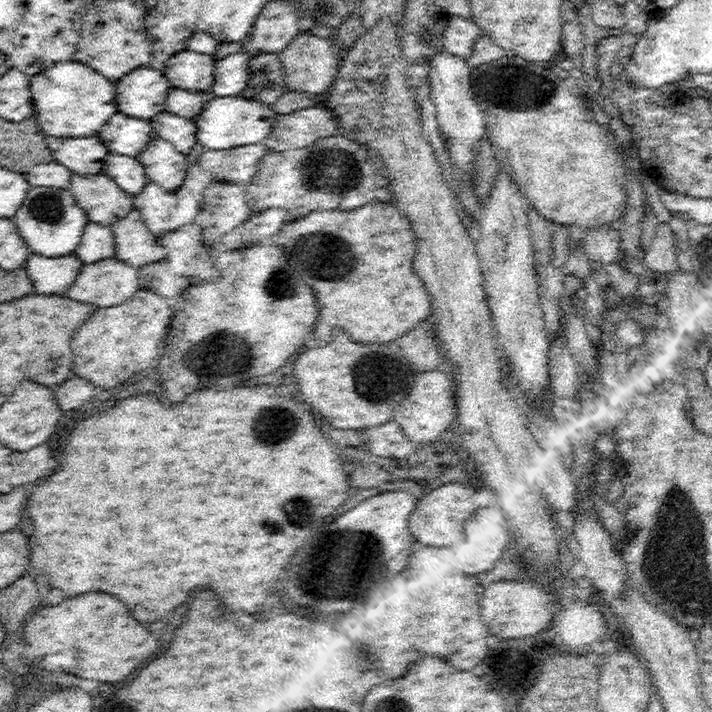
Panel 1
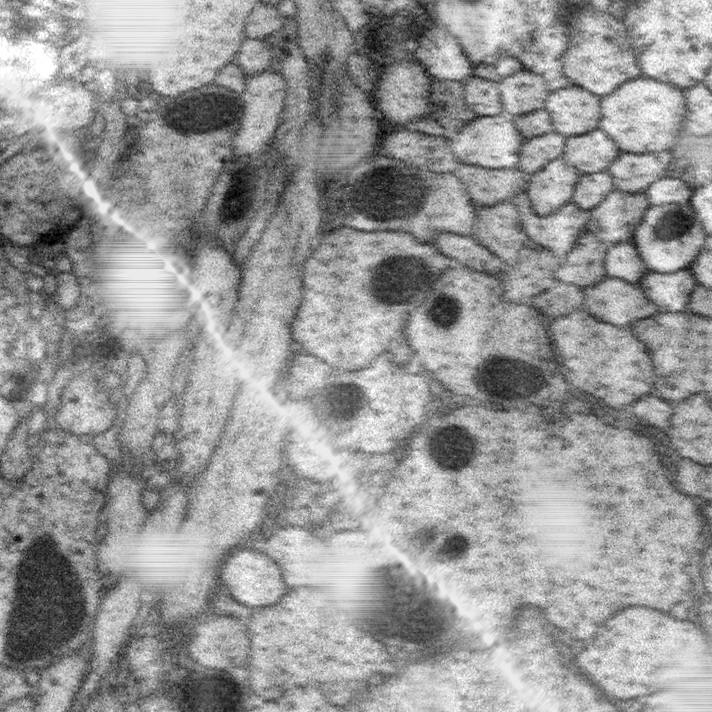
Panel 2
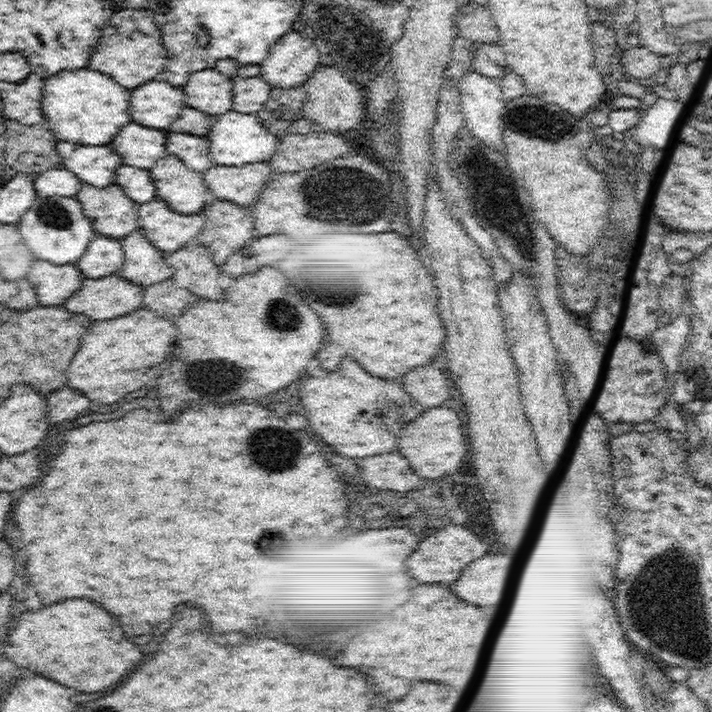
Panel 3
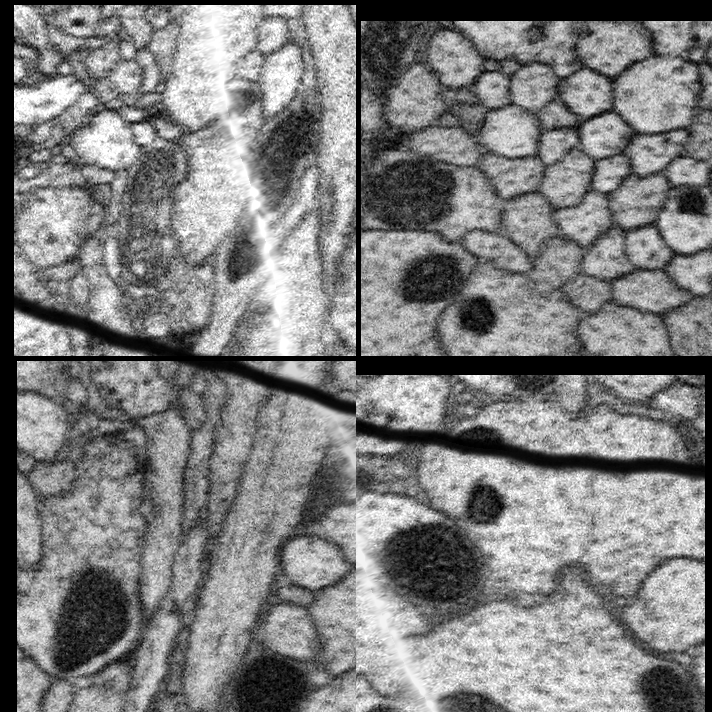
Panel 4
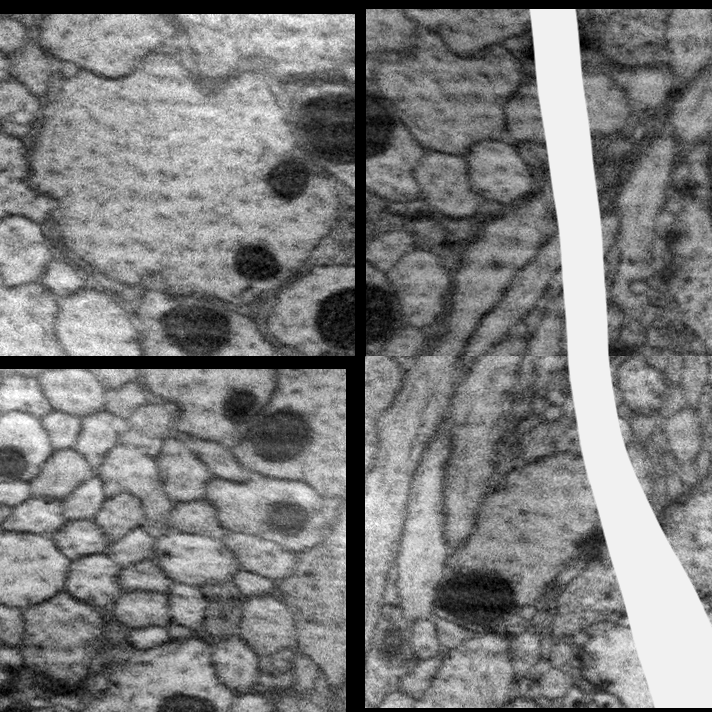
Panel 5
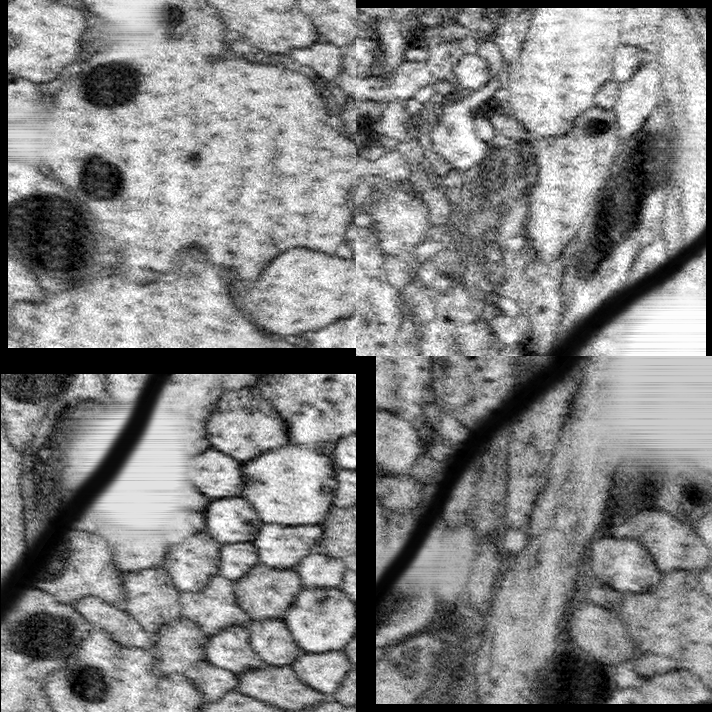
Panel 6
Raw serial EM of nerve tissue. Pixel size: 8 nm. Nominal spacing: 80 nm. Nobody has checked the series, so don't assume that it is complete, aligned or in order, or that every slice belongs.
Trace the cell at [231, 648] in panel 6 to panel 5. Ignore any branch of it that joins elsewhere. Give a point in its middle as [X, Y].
[98, 431]

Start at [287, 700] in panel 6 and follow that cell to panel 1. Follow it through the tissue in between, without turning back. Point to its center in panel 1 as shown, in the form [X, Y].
[102, 283]

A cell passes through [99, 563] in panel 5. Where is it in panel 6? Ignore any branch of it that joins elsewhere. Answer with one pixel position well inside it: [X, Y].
[219, 476]

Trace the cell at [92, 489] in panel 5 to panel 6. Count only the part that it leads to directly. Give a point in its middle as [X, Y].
[237, 559]

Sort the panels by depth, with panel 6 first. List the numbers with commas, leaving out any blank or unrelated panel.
6, 4, 3, 2, 1, 5

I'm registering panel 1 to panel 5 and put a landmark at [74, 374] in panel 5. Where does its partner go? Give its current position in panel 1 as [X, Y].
[107, 297]

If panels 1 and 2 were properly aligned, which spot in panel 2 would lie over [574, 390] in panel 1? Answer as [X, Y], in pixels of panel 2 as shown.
[162, 434]

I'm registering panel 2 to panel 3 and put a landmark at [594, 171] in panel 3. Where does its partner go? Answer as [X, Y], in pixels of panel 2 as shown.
[148, 158]

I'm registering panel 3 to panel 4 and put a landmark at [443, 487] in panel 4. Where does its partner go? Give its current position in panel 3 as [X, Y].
[316, 526]

